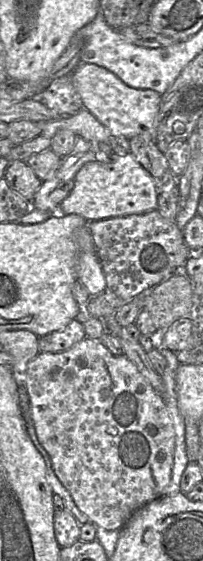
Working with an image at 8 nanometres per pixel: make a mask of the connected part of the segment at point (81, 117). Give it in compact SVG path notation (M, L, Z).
M86 108L74 115L51 122L37 122L43 136L52 138L59 130L70 130L90 141L108 142L111 134Z

